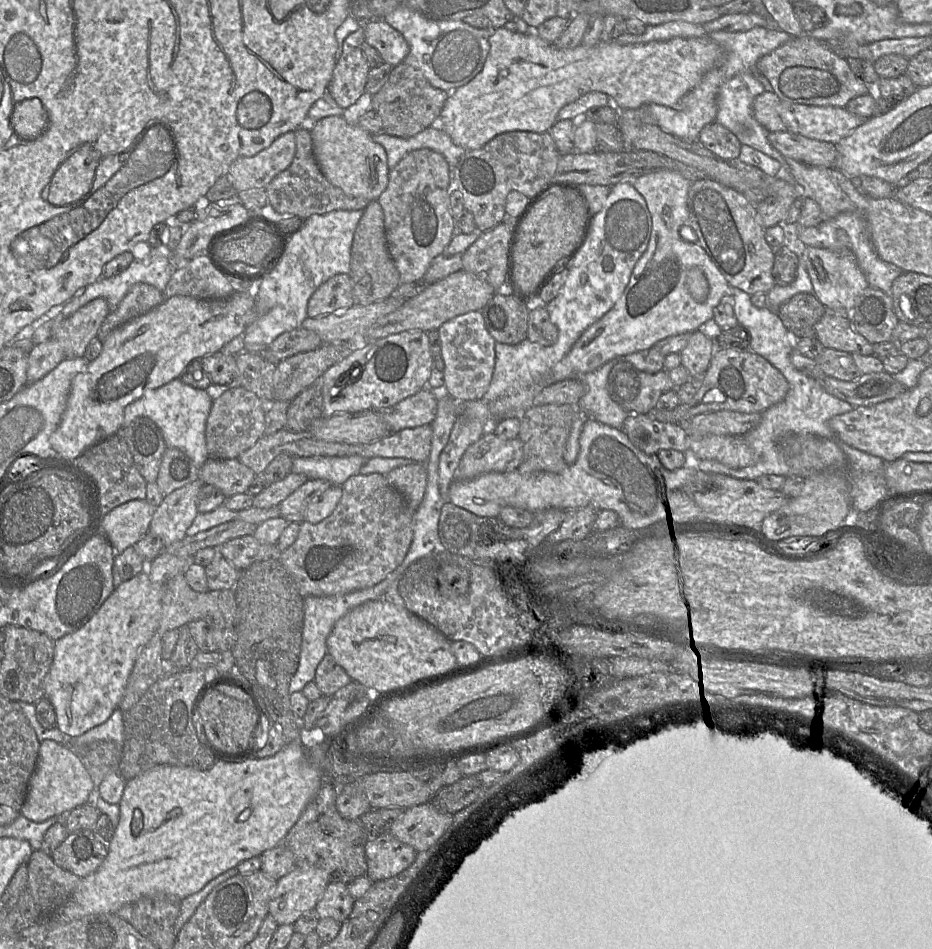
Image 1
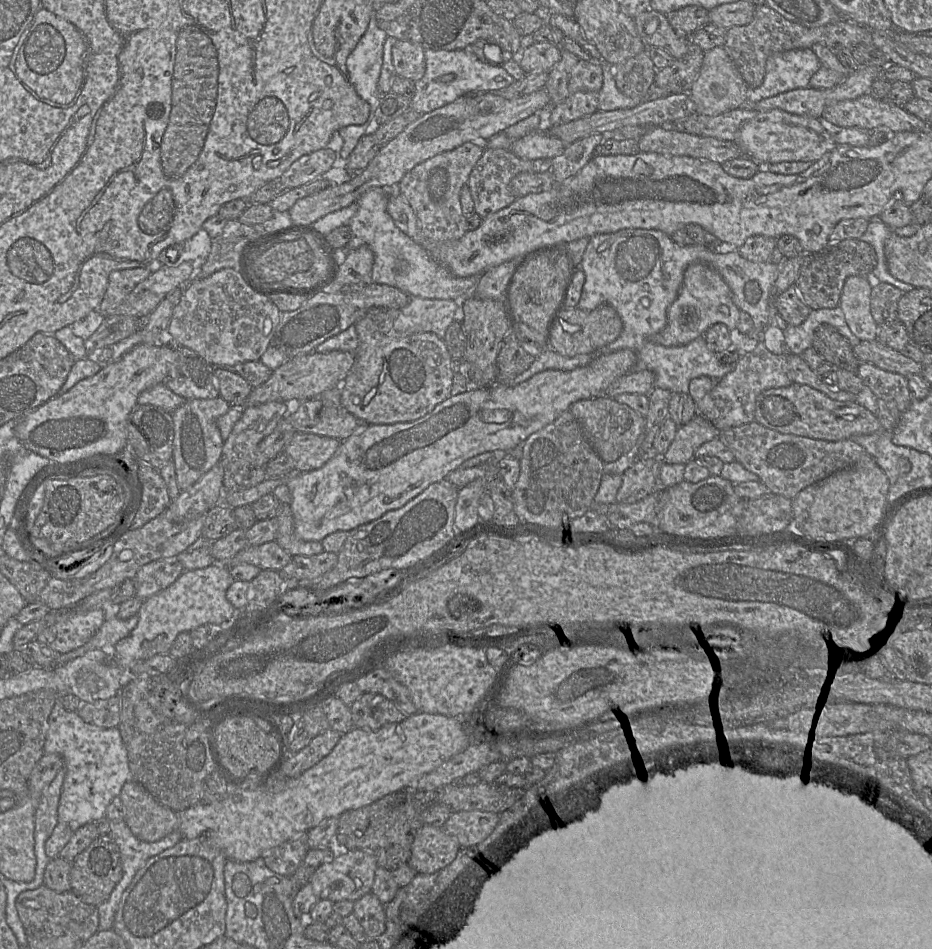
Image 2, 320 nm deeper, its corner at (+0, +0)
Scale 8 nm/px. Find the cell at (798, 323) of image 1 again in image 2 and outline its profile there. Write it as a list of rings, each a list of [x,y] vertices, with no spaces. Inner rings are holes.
[[[820,324],[814,331],[812,348],[825,362],[857,373],[860,361],[849,341],[834,326]]]

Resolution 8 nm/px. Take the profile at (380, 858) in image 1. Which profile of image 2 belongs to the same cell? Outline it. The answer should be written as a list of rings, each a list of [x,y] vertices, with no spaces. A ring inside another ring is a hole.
[[[422,825],[414,837],[407,864],[417,873],[433,873],[448,866],[461,848],[457,838],[445,832],[443,827]]]

